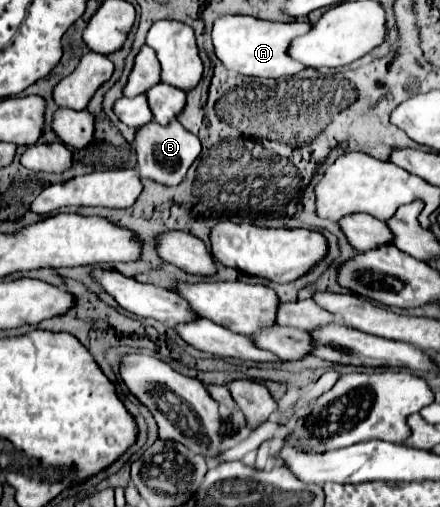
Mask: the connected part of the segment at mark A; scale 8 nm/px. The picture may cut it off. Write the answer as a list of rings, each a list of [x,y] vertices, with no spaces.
[[[223,16],[213,26],[213,46],[217,58],[225,64],[227,70],[239,72],[253,78],[290,78],[305,70],[307,66],[293,60],[287,50],[297,36],[303,36],[311,30],[309,22],[271,22],[259,20],[253,16]]]

